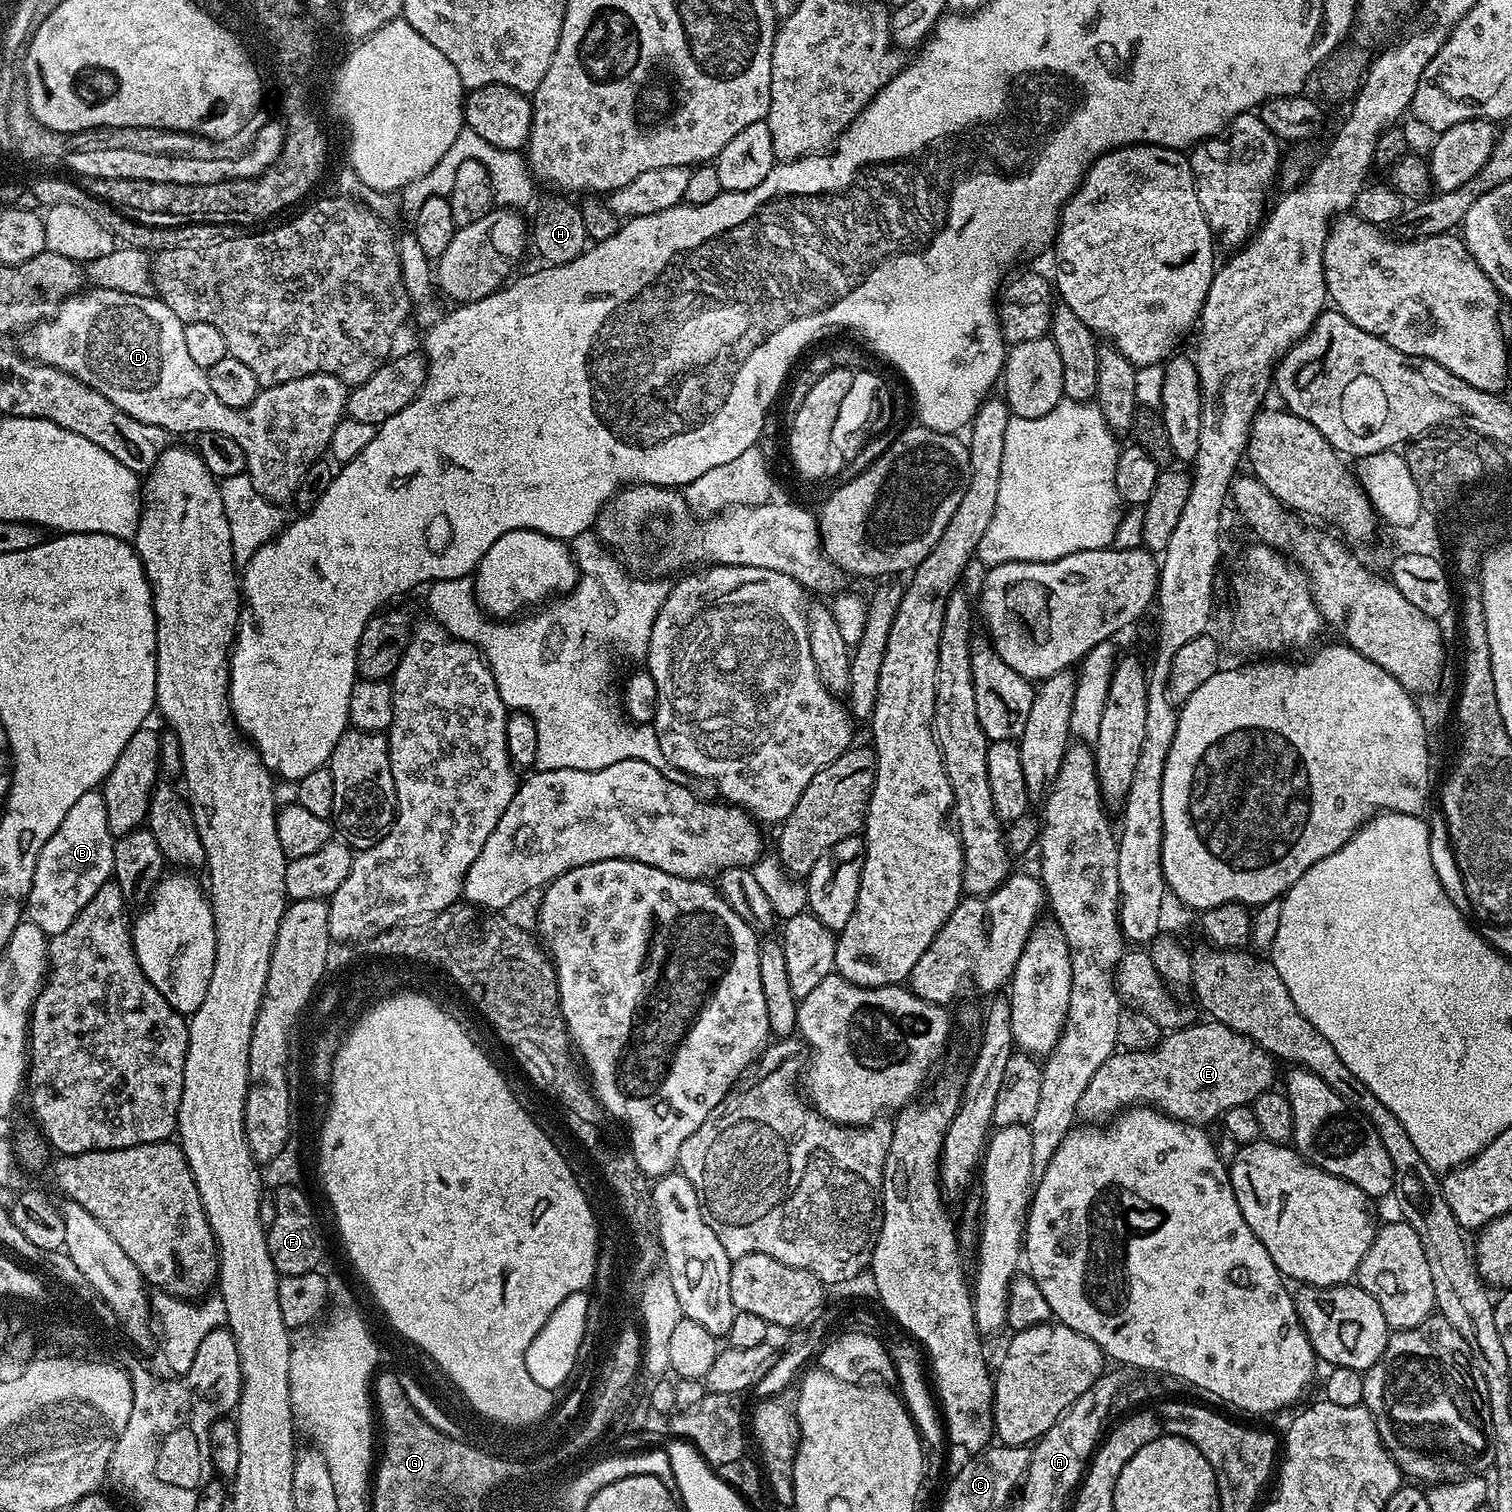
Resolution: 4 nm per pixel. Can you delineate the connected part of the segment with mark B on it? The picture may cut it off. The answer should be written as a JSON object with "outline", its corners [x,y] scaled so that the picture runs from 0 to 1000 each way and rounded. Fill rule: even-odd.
{"outline":[[[62,522],[54,525],[46,538],[41,541],[41,546],[33,552],[33,557],[28,560],[25,570],[22,573],[22,583],[17,596],[17,606],[21,611],[29,616],[34,620],[41,618],[52,604],[65,591],[67,585],[75,581],[75,554],[70,544],[70,530],[69,524]]]}

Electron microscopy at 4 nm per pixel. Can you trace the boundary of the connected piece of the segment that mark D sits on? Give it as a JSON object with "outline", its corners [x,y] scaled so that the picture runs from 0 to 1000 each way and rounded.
{"outline":[[[61,189],[42,198],[40,204],[32,211],[15,218],[12,222],[12,232],[19,238],[36,242],[57,253],[57,255],[65,258],[67,263],[75,266],[78,271],[86,274],[86,276],[91,276],[91,279],[107,282],[112,287],[141,286],[155,290],[155,292],[160,295],[160,300],[163,300],[163,313],[167,317],[169,324],[181,332],[192,331],[197,324],[197,319],[202,316],[202,311],[205,311],[206,306],[217,299],[221,282],[228,277],[231,257],[223,249],[211,246],[172,258],[161,270],[153,270],[146,265],[139,257],[136,244],[126,237],[122,216],[115,205],[103,195],[89,196]]]}

